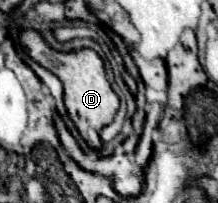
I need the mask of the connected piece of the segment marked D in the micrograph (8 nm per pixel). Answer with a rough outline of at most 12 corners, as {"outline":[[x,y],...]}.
{"outline":[[21,30],[29,56],[63,82],[65,106],[99,150],[119,98],[91,48],[53,50]]}

